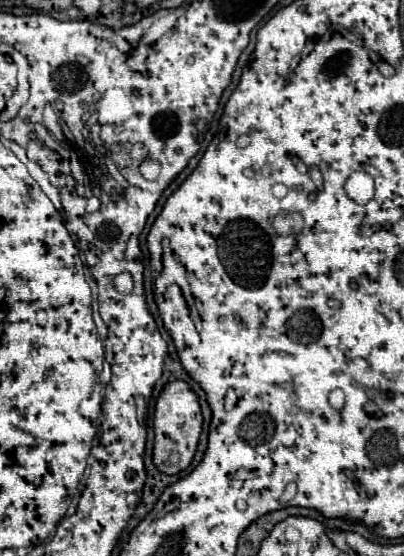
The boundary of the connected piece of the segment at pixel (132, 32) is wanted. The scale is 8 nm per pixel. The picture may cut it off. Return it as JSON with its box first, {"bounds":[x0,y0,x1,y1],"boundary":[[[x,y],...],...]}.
{"bounds":[115,19,149,45],"boundary":[[[141,19],[137,25],[131,25],[131,27],[125,27],[125,29],[121,29],[121,31],[115,31],[117,35],[121,35],[125,41],[129,41],[131,45],[135,45],[145,33],[147,33],[147,29],[149,29],[149,19]]]}

